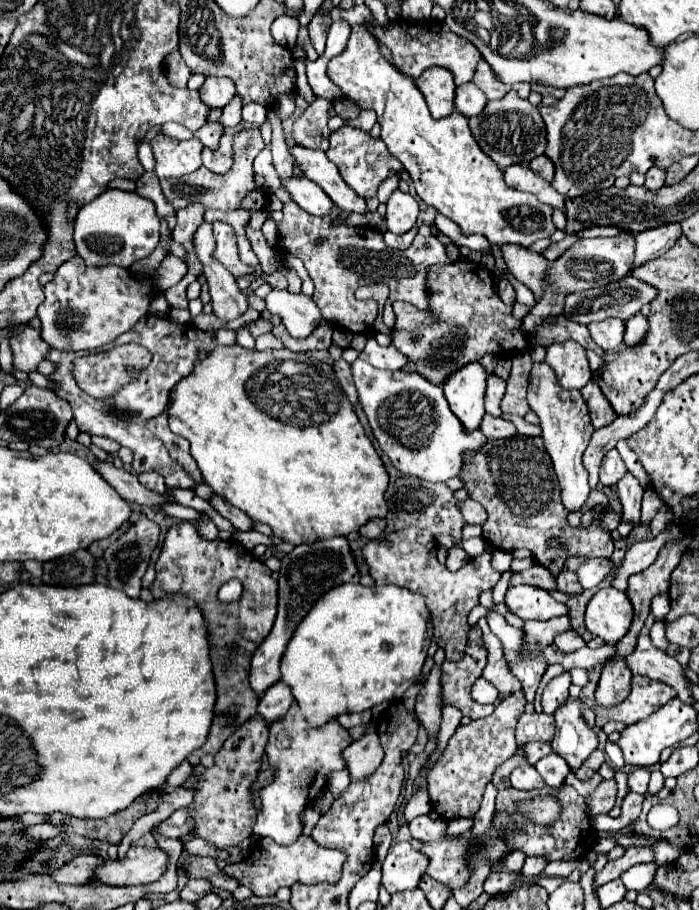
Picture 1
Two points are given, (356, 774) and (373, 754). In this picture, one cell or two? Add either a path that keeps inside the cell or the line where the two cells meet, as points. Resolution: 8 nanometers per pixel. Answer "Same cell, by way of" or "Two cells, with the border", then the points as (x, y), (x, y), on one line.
Same cell, by way of (363, 764)

